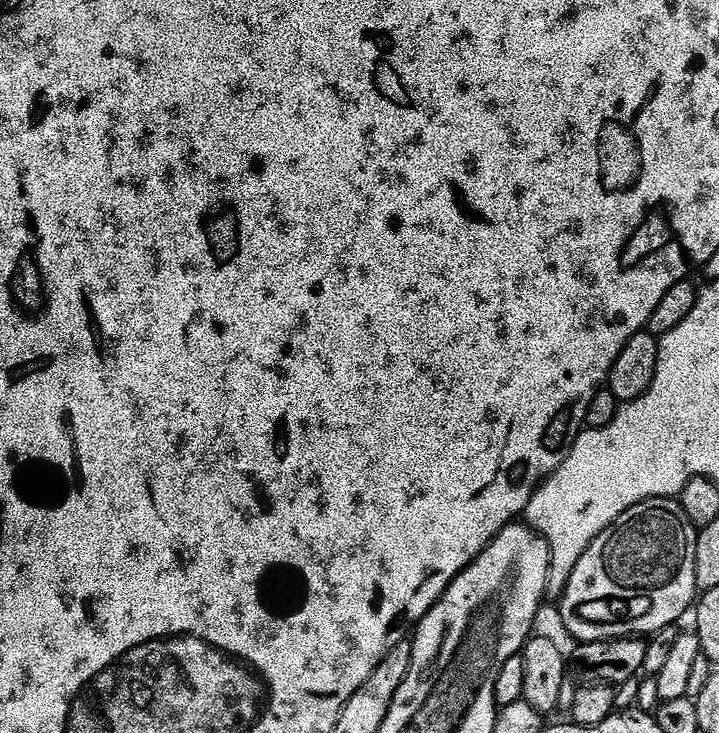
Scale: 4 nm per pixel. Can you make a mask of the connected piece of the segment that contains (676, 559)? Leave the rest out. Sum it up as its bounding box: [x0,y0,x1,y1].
[560,499,698,645]

